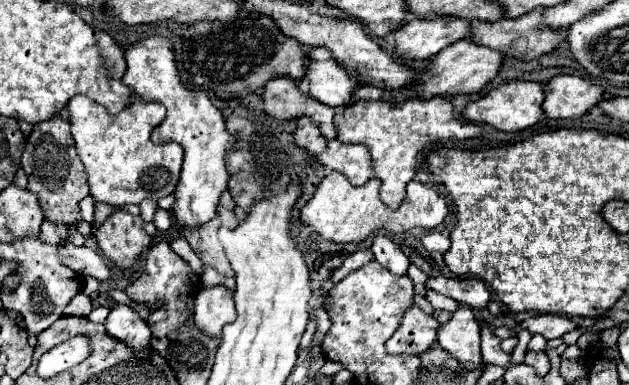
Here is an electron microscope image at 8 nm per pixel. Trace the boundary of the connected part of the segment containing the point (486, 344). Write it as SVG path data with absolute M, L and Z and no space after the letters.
M480 325L480 335L482 335L482 359L484 359L484 363L506 367L510 363L510 355L500 349L502 339L494 335L494 329L490 325Z

